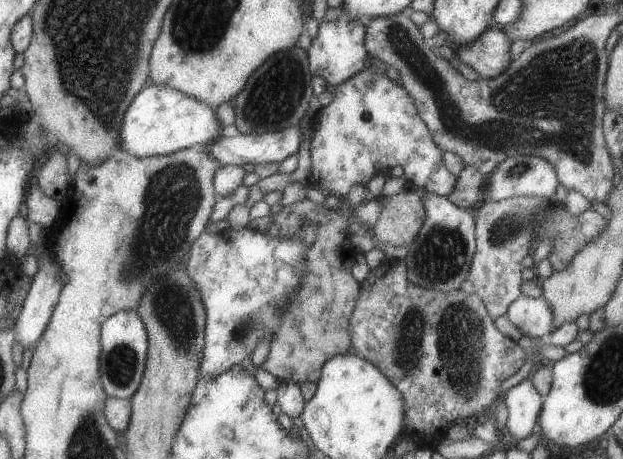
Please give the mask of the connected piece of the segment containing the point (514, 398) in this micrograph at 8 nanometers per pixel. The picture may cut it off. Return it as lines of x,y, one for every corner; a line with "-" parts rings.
529,378
513,386
504,397
508,411
504,433
508,432
519,442
529,437
537,427
544,400

